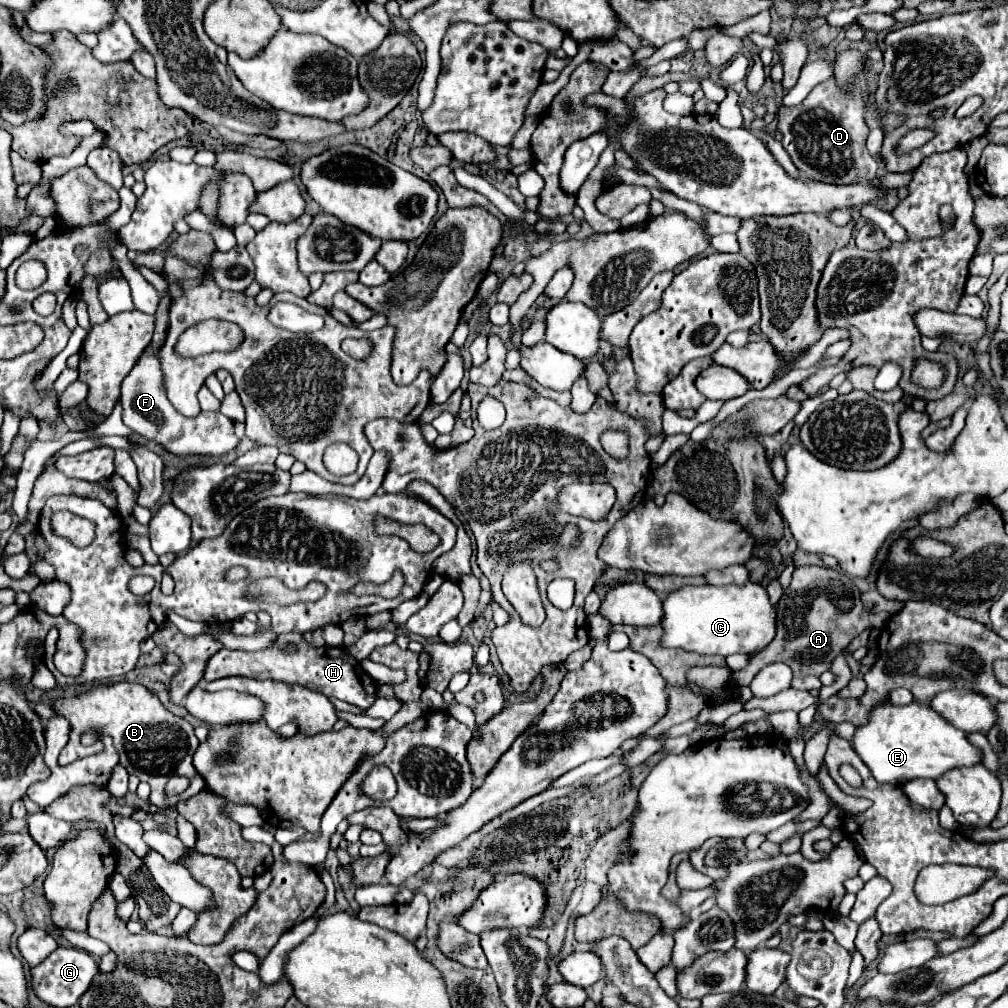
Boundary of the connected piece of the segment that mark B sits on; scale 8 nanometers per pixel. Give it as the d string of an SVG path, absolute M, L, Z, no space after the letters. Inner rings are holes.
M131 682L95 684L79 696L51 700L51 708L71 724L69 742L59 756L61 766L77 760L77 756L89 756L97 752L99 744L85 748L81 746L79 738L83 730L91 726L101 726L101 728L107 728L107 734L113 738L113 746L119 752L121 766L127 768L129 774L135 774L139 780L149 782L151 786L149 800L153 804L157 806L175 804L183 798L195 796L203 788L203 778L197 774L197 770L191 764L191 756L195 754L195 748L199 746L199 740L193 734L193 726L187 720L173 716L169 710L165 710L163 704L157 700L157 696L151 694L145 686L131 684ZM169 776L187 776L189 788L181 794L167 796L165 784Z

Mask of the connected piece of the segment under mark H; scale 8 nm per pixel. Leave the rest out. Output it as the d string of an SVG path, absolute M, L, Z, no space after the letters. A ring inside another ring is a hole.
M281 634L277 638L277 644L269 650L259 650L259 652L221 648L217 654L209 658L203 680L211 682L217 678L225 678L225 676L253 676L259 680L273 678L273 680L287 682L287 684L301 684L325 696L335 696L363 710L369 708L373 700L377 698L377 684L363 672L363 668L359 666L355 658L345 654L343 648L325 648L325 646L313 648L313 646L303 644L303 638L299 634ZM287 646L291 646L293 650L287 652L285 650Z

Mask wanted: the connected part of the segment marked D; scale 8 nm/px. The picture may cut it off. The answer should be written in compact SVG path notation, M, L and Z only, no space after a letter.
M823 82L801 104L791 106L789 112L787 108L783 110L777 112L777 128L783 134L781 144L805 178L827 184L855 184L875 178L879 162L865 148L869 130L863 120L865 110L859 92L843 96L835 82Z

